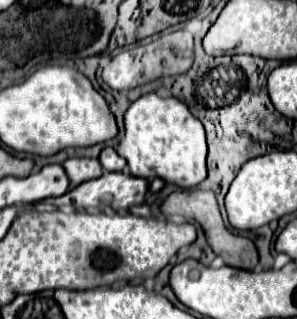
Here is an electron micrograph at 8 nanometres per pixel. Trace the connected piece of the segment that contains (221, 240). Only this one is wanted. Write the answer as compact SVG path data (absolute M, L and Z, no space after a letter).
M186 189L186 191L176 191L172 193L164 203L162 203L162 213L166 217L172 217L174 215L182 215L182 217L188 217L192 221L198 221L206 233L206 239L212 247L212 251L216 255L220 255L226 265L232 265L232 267L238 267L238 269L254 269L258 265L258 251L256 251L256 245L246 239L246 237L236 237L234 233L230 233L222 221L222 215L220 215L220 207L218 207L218 201L216 197L212 195L212 191L202 191L202 189Z

